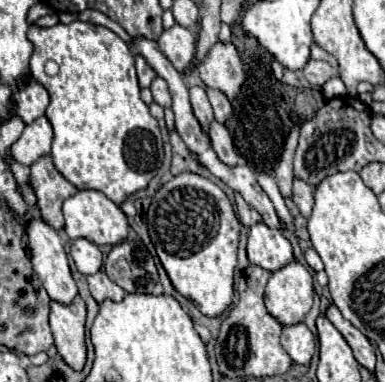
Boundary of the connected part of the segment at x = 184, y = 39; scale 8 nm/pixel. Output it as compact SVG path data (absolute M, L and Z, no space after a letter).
M175 23L171 29L163 31L163 35L157 39L157 47L171 61L171 65L183 73L191 65L195 53L193 31Z

